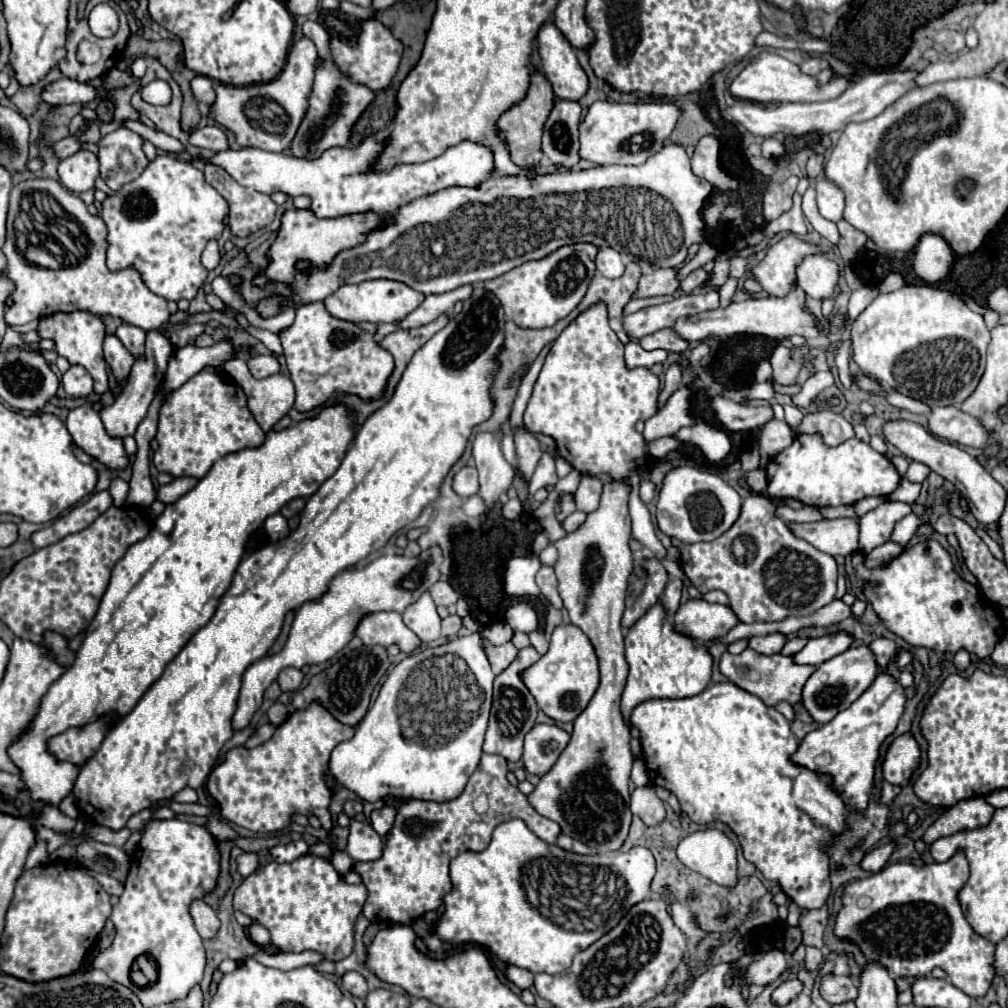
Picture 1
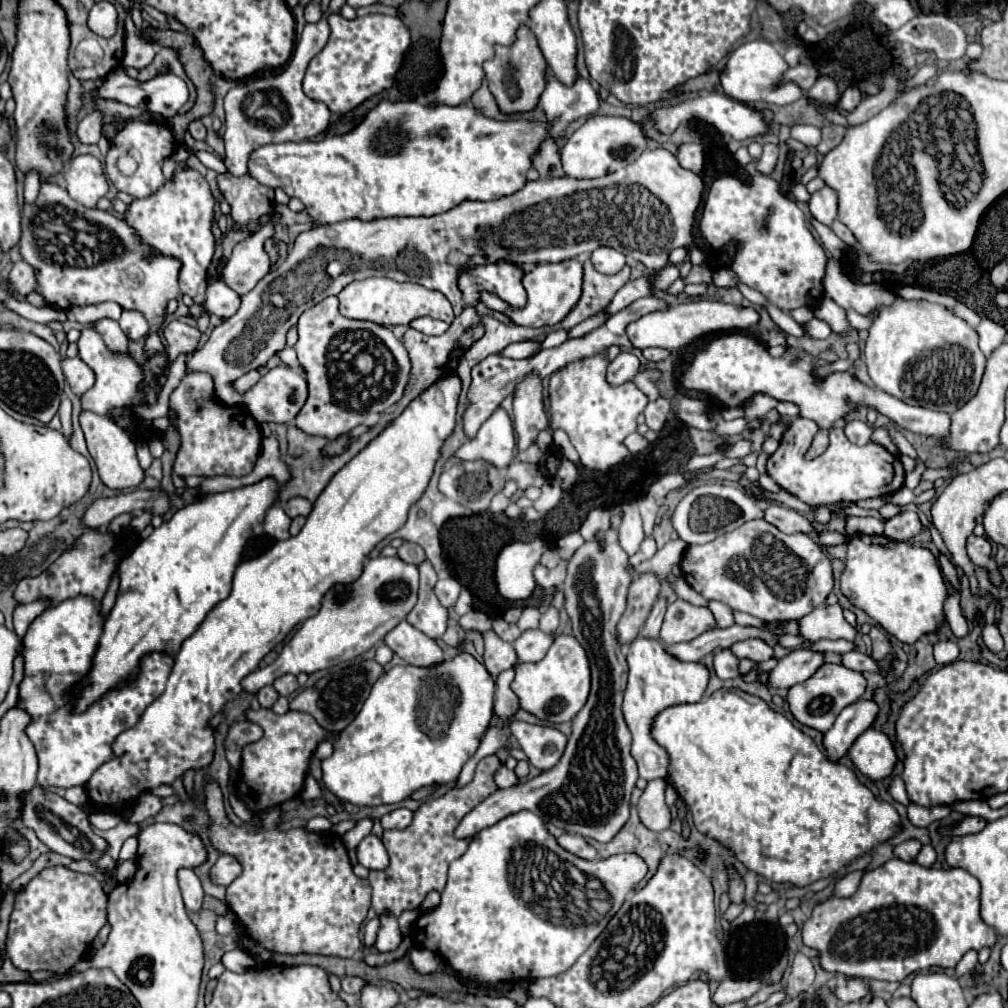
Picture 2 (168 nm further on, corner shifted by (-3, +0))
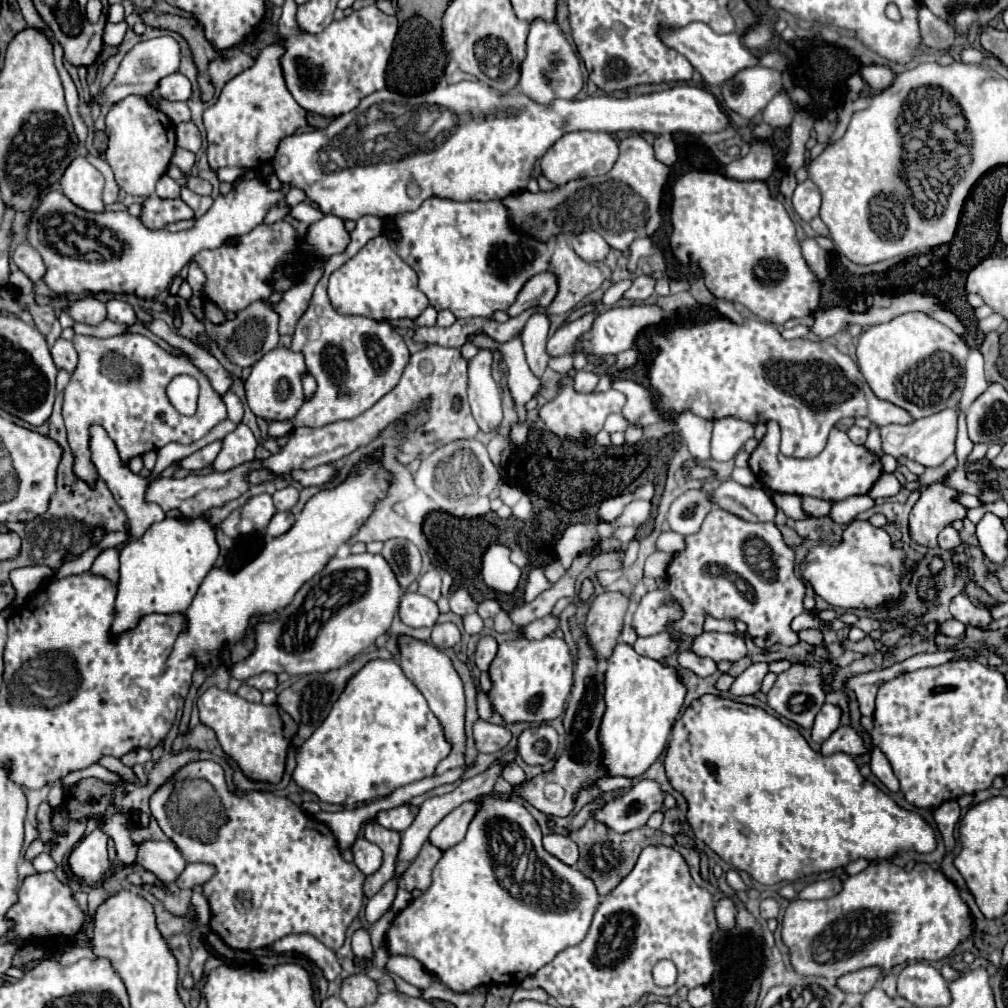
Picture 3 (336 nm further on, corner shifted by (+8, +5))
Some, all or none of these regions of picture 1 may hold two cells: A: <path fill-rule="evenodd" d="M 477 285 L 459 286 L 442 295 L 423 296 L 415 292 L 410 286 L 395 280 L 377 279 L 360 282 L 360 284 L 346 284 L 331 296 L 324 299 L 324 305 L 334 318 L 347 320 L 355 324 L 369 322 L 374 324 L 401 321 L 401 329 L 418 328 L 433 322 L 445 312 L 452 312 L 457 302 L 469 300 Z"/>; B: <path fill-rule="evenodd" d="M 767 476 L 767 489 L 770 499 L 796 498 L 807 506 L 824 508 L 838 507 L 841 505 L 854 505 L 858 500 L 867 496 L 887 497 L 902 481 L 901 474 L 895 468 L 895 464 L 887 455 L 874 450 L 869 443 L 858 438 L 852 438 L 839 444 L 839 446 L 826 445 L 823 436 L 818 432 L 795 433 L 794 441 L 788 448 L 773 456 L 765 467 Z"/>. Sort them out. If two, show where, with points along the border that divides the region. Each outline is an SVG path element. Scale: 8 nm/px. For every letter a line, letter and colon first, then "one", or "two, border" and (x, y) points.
A: two, border (427, 297), (415, 309), (401, 321)
B: one

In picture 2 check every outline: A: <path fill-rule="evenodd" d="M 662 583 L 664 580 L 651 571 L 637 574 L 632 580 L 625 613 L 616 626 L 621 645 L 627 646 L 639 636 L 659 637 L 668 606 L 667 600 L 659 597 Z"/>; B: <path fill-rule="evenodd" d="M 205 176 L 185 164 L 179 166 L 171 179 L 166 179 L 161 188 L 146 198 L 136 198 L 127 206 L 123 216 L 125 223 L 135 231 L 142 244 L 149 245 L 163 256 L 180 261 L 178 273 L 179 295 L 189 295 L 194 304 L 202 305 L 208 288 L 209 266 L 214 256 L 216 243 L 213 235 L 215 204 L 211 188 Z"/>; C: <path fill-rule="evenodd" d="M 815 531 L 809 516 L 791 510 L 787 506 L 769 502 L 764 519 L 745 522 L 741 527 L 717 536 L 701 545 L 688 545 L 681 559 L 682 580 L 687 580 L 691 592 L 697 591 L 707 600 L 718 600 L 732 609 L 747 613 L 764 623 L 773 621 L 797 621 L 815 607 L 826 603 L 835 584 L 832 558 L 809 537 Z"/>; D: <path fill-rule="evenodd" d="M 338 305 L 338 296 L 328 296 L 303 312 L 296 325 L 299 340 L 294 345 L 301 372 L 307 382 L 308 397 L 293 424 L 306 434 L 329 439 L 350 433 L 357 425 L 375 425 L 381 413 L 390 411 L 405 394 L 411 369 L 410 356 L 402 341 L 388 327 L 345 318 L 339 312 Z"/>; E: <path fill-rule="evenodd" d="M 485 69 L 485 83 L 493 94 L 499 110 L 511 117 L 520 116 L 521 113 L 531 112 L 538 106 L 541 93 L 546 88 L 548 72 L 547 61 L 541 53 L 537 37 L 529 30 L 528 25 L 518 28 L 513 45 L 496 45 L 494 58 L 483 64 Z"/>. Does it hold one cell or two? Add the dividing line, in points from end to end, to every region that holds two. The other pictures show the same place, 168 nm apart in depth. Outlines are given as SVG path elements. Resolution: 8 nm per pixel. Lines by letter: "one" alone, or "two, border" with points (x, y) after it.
A: two, border (658, 596), (644, 621), (639, 633), (640, 635)
B: one
C: two, border (763, 519), (766, 519), (785, 533), (800, 532), (807, 534)
D: one
E: one

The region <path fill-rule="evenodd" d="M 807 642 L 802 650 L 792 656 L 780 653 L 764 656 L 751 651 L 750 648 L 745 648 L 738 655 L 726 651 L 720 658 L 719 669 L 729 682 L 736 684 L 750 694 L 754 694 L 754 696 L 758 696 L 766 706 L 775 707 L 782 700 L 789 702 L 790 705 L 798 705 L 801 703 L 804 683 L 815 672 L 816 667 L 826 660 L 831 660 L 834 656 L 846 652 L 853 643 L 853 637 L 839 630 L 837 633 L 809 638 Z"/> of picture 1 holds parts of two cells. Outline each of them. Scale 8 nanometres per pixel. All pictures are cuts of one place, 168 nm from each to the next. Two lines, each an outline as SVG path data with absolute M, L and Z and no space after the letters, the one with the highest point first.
M839 630L837 633L828 633L818 638L809 638L808 643L791 656L793 664L818 667L831 660L834 656L846 652L853 643L853 637Z
M745 648L742 653L735 655L724 652L719 661L720 672L729 682L736 684L742 690L758 696L766 706L775 707L776 704L785 700L790 705L801 703L801 696L804 683L815 672L815 666L793 664L791 656L773 654L764 656L758 652Z

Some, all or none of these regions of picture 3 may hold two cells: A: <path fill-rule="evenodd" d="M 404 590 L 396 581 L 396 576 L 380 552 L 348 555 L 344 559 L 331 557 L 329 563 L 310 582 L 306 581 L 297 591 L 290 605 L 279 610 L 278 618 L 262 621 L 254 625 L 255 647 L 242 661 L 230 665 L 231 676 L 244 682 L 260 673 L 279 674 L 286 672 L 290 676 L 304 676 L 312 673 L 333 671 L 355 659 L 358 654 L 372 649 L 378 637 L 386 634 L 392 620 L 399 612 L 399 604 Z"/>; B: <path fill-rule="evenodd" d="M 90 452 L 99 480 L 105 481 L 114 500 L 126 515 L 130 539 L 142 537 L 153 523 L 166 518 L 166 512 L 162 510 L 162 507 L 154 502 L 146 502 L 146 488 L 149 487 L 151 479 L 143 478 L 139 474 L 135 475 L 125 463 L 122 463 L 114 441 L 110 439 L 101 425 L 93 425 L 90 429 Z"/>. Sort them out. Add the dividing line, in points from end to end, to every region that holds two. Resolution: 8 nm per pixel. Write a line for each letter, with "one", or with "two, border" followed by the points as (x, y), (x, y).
A: one
B: one

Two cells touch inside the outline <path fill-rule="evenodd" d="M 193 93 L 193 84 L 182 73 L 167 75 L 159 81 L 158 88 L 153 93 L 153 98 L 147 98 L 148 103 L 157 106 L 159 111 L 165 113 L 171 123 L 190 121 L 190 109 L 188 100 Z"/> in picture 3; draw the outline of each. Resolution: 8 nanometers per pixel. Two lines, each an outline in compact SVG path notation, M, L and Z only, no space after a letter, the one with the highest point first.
M182 73L167 75L159 81L158 88L153 93L153 98L147 98L148 103L155 105L155 98L162 97L172 102L188 102L193 93L193 84Z
M159 97L155 98L155 106L157 106L159 111L165 113L175 126L178 125L178 123L190 121L191 111L188 108L187 102L172 102Z

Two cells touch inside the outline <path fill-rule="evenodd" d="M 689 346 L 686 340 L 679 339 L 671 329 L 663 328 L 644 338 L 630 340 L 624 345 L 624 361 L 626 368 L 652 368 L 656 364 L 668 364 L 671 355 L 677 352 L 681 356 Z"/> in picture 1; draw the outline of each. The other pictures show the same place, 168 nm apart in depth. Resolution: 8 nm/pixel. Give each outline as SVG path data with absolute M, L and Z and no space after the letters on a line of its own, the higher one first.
M663 328L644 336L639 343L644 350L657 351L657 349L661 349L670 353L670 355L674 355L674 352L677 352L676 356L678 357L689 348L689 343L686 340L679 339L679 336L675 335L675 332L668 328Z
M630 340L624 345L624 361L626 368L652 368L656 364L668 364L671 358L670 353L657 349L657 351L647 351L640 346L639 341Z

